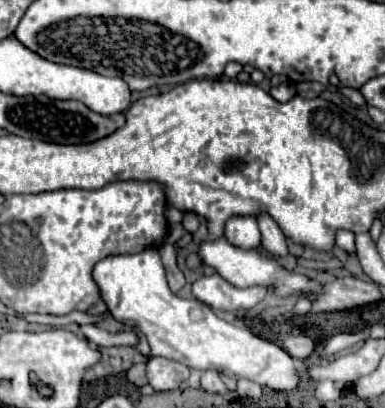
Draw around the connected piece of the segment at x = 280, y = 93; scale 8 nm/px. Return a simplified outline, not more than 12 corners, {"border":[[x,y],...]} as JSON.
{"border":[[293,83],[271,87],[273,99],[285,103],[295,97]]}

